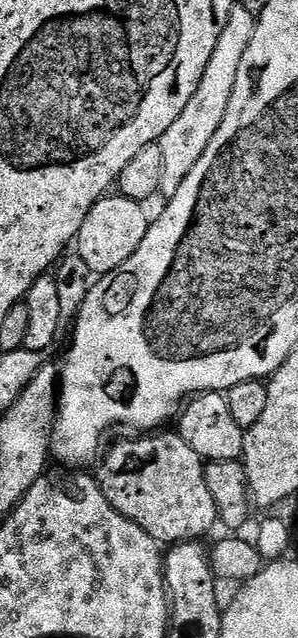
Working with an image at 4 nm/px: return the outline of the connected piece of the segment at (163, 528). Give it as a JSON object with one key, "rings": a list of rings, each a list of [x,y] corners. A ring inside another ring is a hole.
{"rings":[[[149,432],[144,436],[137,436],[141,438],[135,439],[134,442],[117,442],[110,450],[108,447],[104,451],[99,462],[99,481],[103,496],[107,496],[115,512],[139,524],[139,528],[143,528],[143,532],[147,532],[147,536],[154,538],[158,544],[204,539],[204,534],[219,522],[215,499],[207,488],[205,462],[197,455],[195,448],[191,448],[191,444],[181,438],[180,433],[161,433],[165,432]]]}

